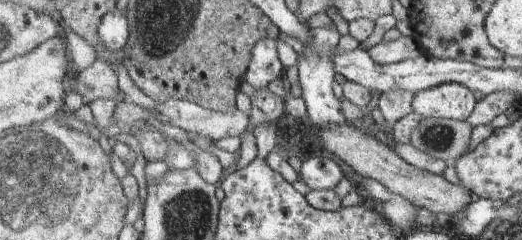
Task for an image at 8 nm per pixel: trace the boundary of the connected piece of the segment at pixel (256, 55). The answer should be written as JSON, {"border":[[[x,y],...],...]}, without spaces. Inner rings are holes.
{"border":[[[264,37],[254,45],[253,57],[248,66],[249,73],[246,73],[246,82],[254,90],[267,87],[271,81],[280,78],[285,71],[277,40],[277,38]]]}

